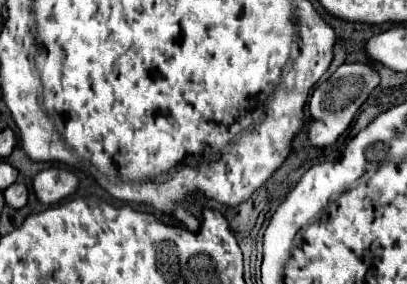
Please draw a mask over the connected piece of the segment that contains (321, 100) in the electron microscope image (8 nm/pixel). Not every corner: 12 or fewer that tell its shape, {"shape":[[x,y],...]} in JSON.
{"shape":[[341,65],[313,91],[311,145],[333,145],[381,81]]}

